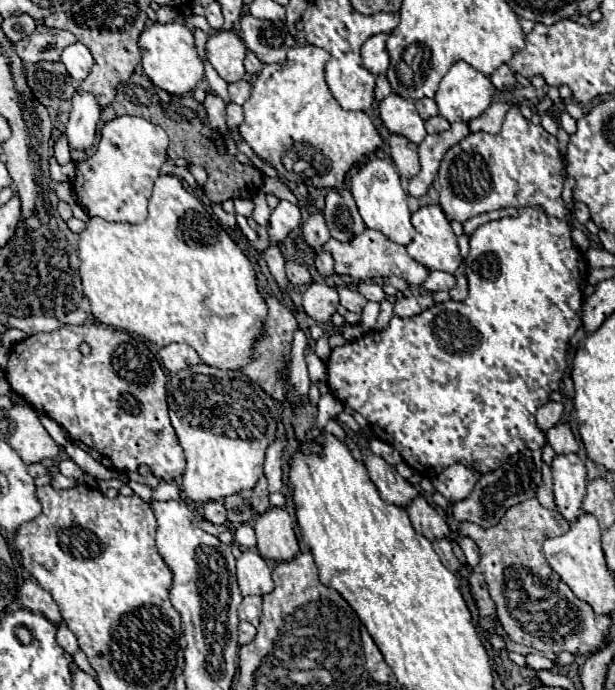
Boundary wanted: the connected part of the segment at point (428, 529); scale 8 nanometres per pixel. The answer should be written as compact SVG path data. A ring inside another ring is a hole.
M423 496L415 498L407 506L407 514L411 516L413 528L421 536L425 536L427 540L435 542L435 540L441 540L441 538L447 538L449 536L449 526L445 524L443 516Z

